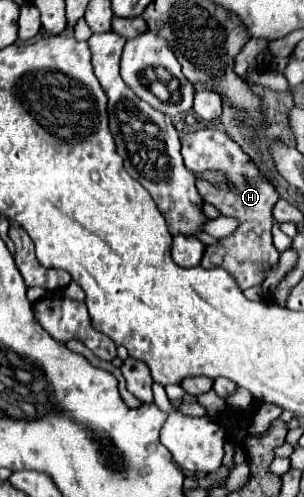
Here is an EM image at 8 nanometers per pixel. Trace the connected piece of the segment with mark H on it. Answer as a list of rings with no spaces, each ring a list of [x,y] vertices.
[[[198,129],[192,133],[182,135],[182,157],[186,167],[196,173],[198,177],[204,171],[220,171],[228,177],[228,189],[216,189],[212,183],[206,183],[200,179],[200,183],[196,183],[202,199],[206,203],[212,203],[220,215],[224,217],[234,217],[238,219],[238,229],[228,235],[222,237],[216,245],[208,245],[202,257],[202,267],[210,269],[210,267],[222,267],[228,273],[232,273],[240,285],[240,289],[248,289],[254,285],[262,285],[266,271],[272,269],[278,259],[280,253],[276,251],[274,243],[272,243],[272,209],[276,205],[276,201],[280,199],[278,191],[274,189],[274,185],[260,175],[258,167],[250,161],[250,157],[240,149],[240,145],[236,141],[232,141],[224,131],[218,129]]]

